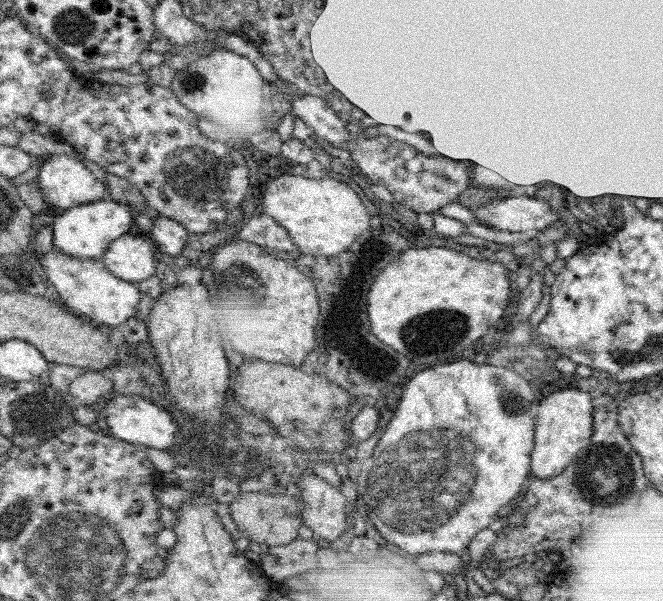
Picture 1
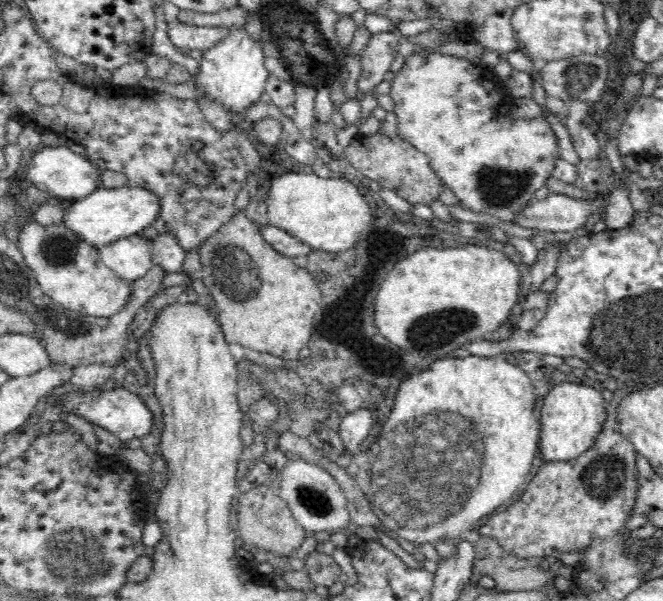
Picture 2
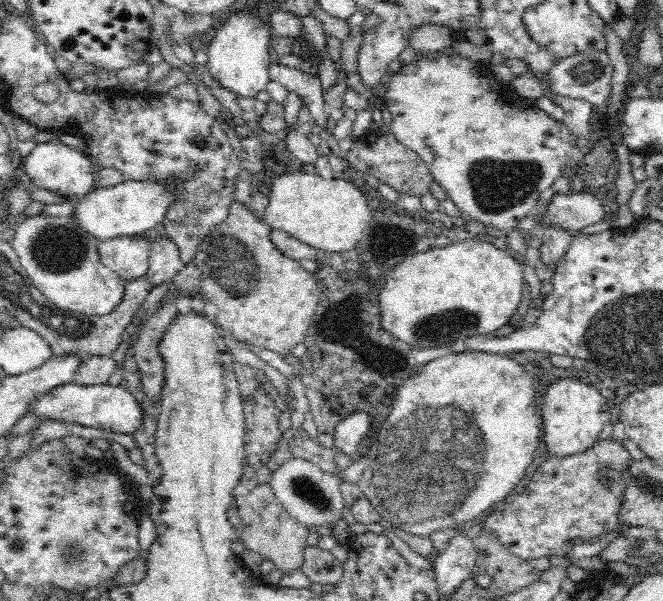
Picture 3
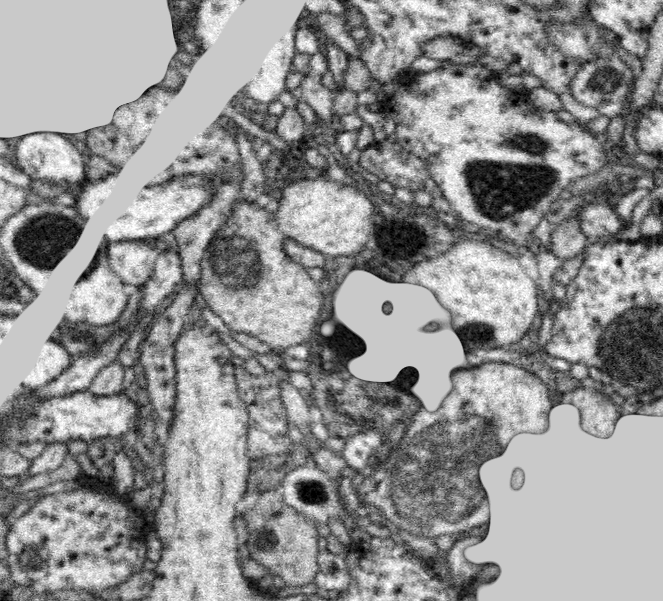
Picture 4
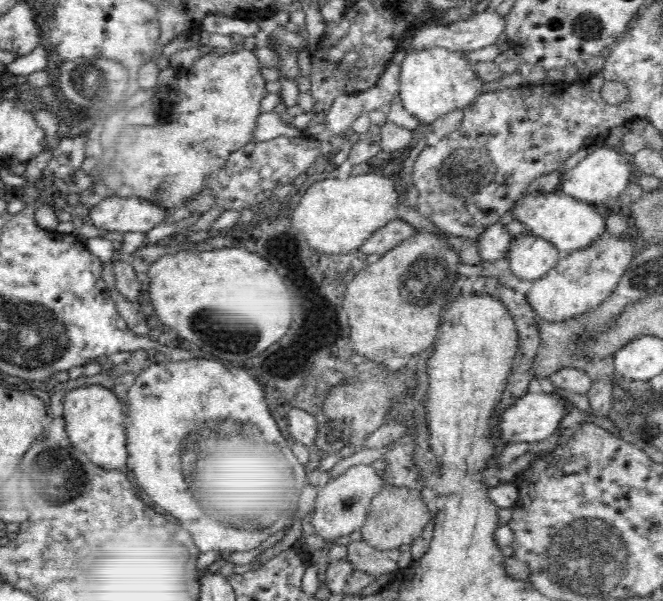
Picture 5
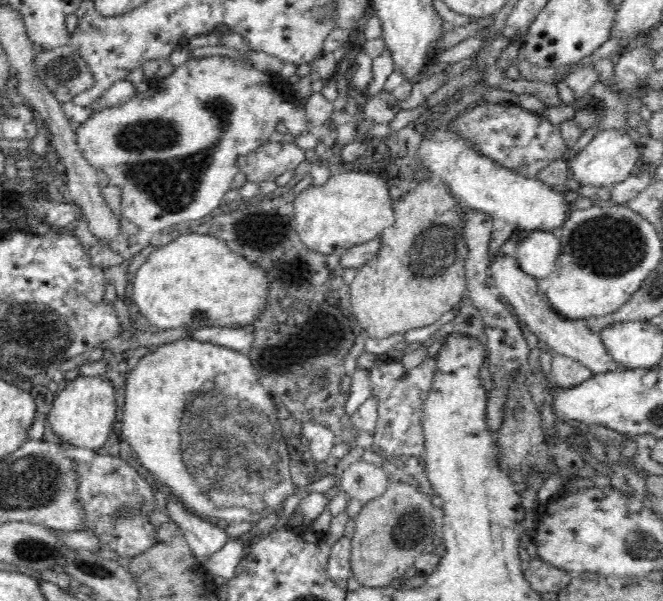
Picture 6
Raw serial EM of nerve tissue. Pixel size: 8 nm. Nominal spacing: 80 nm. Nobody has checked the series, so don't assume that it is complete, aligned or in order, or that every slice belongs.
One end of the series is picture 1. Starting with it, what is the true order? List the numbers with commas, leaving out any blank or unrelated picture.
1, 5, 2, 3, 4, 6

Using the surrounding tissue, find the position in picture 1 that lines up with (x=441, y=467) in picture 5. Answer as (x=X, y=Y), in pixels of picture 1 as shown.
(x=221, y=467)

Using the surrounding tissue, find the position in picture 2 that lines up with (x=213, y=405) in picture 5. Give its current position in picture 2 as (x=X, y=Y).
(x=449, y=405)

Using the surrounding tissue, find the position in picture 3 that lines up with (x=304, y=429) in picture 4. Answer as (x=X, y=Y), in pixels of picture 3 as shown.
(x=297, y=423)

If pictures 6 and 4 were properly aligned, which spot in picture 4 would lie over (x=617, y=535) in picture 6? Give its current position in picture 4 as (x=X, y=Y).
(x=59, y=547)

